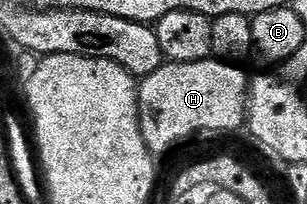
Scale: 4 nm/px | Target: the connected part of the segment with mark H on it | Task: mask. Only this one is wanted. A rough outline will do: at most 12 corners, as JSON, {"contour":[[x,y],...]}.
{"contour":[[216,58],[166,62],[137,90],[149,151],[247,120],[251,80]]}

